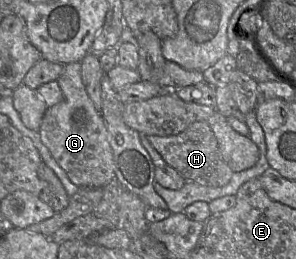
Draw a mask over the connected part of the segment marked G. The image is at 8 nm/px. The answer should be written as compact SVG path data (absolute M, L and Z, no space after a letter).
M80 62L65 64L57 82L64 97L61 102L48 107L44 114L38 130L42 143L78 187L103 188L117 182L107 126L82 82Z

